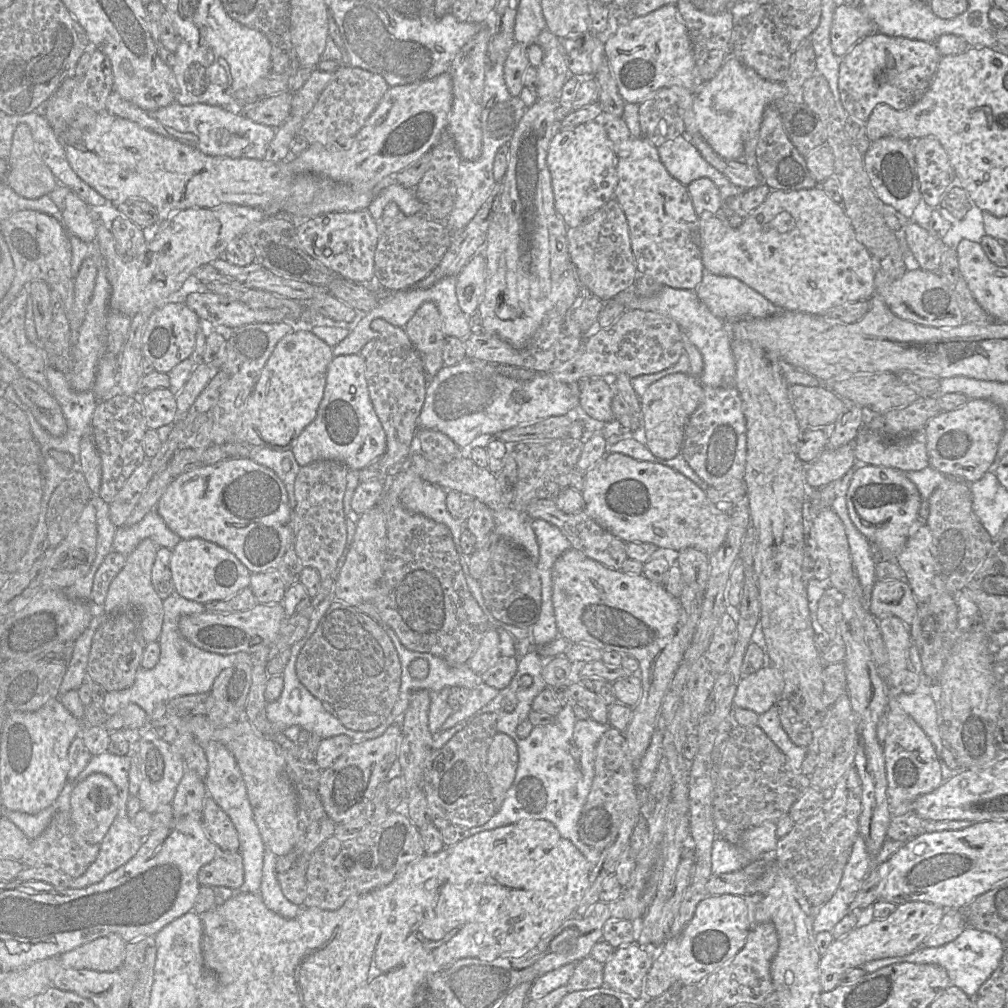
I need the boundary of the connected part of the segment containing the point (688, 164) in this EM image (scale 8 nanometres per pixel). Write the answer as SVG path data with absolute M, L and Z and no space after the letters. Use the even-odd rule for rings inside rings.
M685 134L666 141L657 150L668 173L684 186L698 178L709 178L719 188L723 196L723 205L727 199L737 197L748 190L731 184L722 173L701 156Z

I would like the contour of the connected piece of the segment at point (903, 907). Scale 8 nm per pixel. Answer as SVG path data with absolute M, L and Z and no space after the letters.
M914 901L898 905L892 914L883 920L873 920L867 925L856 926L840 938L834 939L820 959L820 984L822 992L829 992L840 985L843 975L850 969L865 963L888 957L905 956L919 949L924 941L940 924L946 909L932 903Z

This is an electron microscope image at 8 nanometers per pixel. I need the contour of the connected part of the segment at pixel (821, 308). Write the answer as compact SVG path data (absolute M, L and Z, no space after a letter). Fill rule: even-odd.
M820 186L795 191L771 190L765 201L744 218L738 226L731 226L724 219L722 207L717 213L703 212L699 216L698 234L702 261L706 271L715 275L737 278L782 311L822 315L834 307L860 300L868 300L875 294L876 264L873 262L866 247L857 239L854 228L845 214L842 205L833 201Z

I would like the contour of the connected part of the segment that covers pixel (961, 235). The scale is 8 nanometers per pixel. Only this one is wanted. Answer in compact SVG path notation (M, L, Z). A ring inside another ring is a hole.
M971 199L972 207L961 220L955 220L951 228L942 238L947 248L956 249L962 239L980 243L981 238L986 235L982 210L978 208Z

